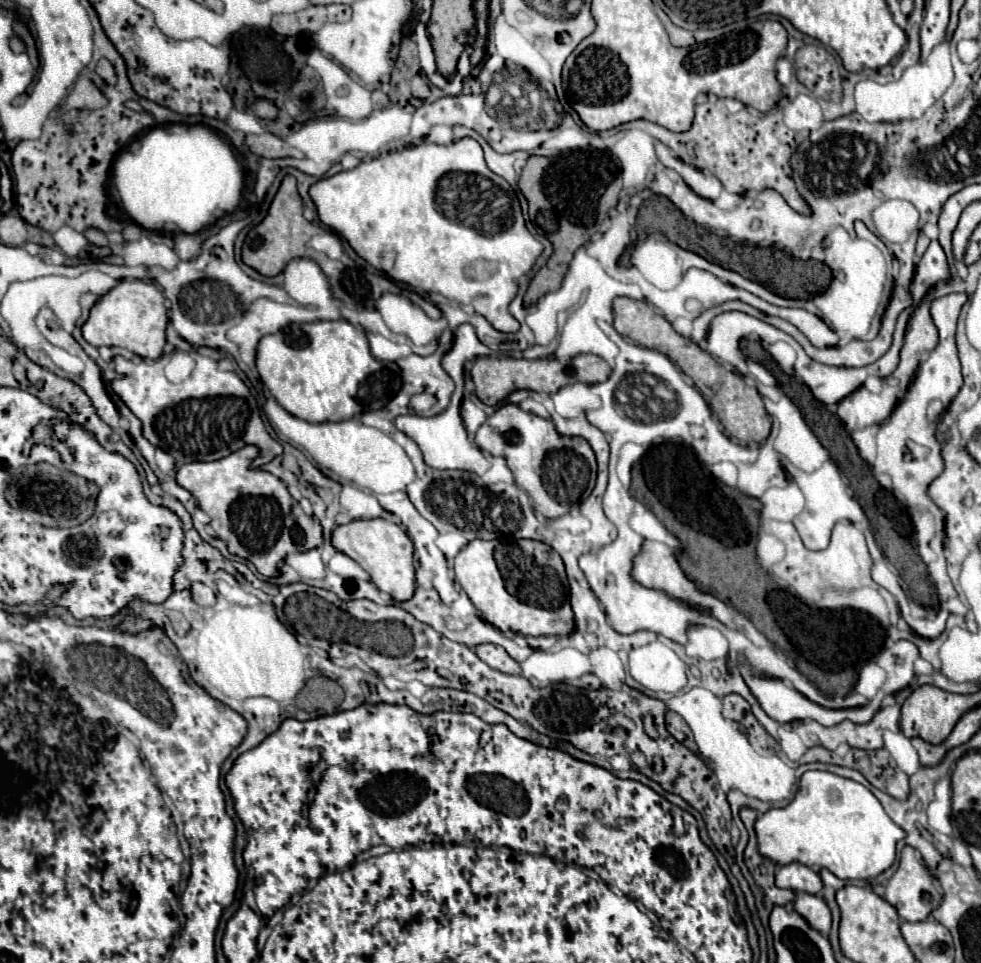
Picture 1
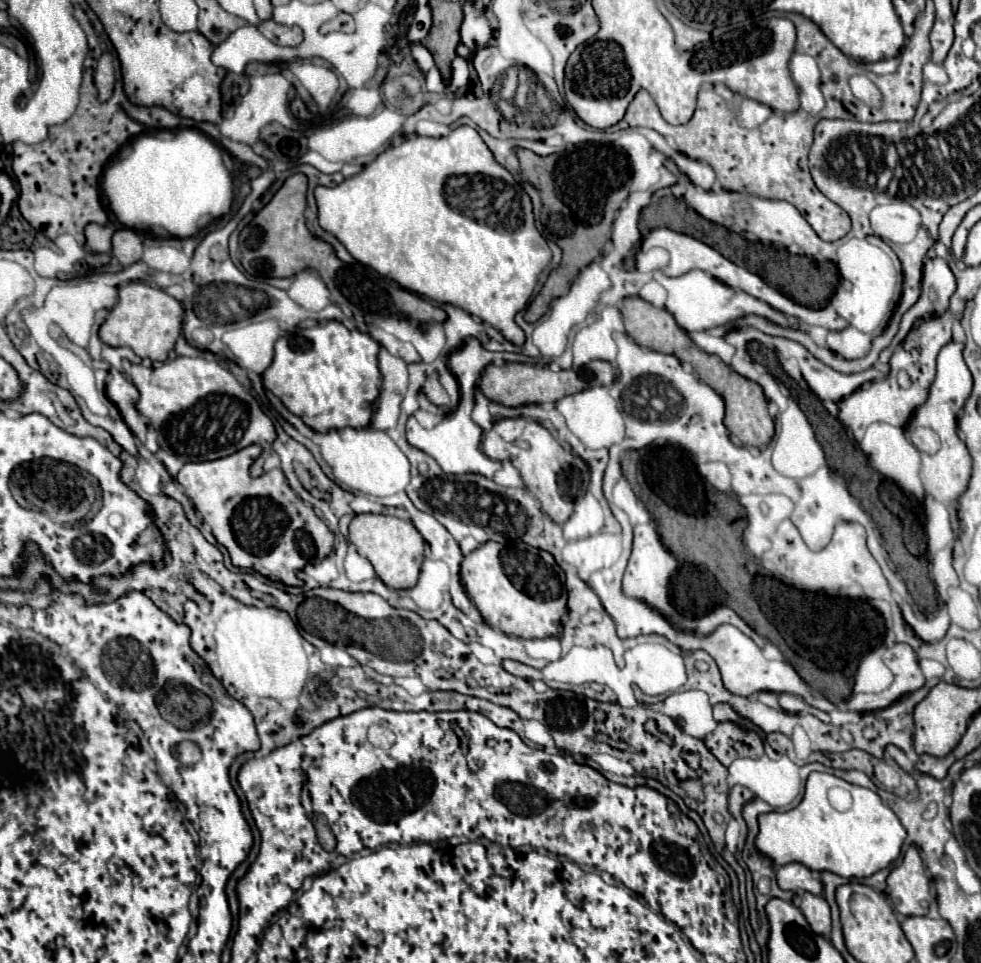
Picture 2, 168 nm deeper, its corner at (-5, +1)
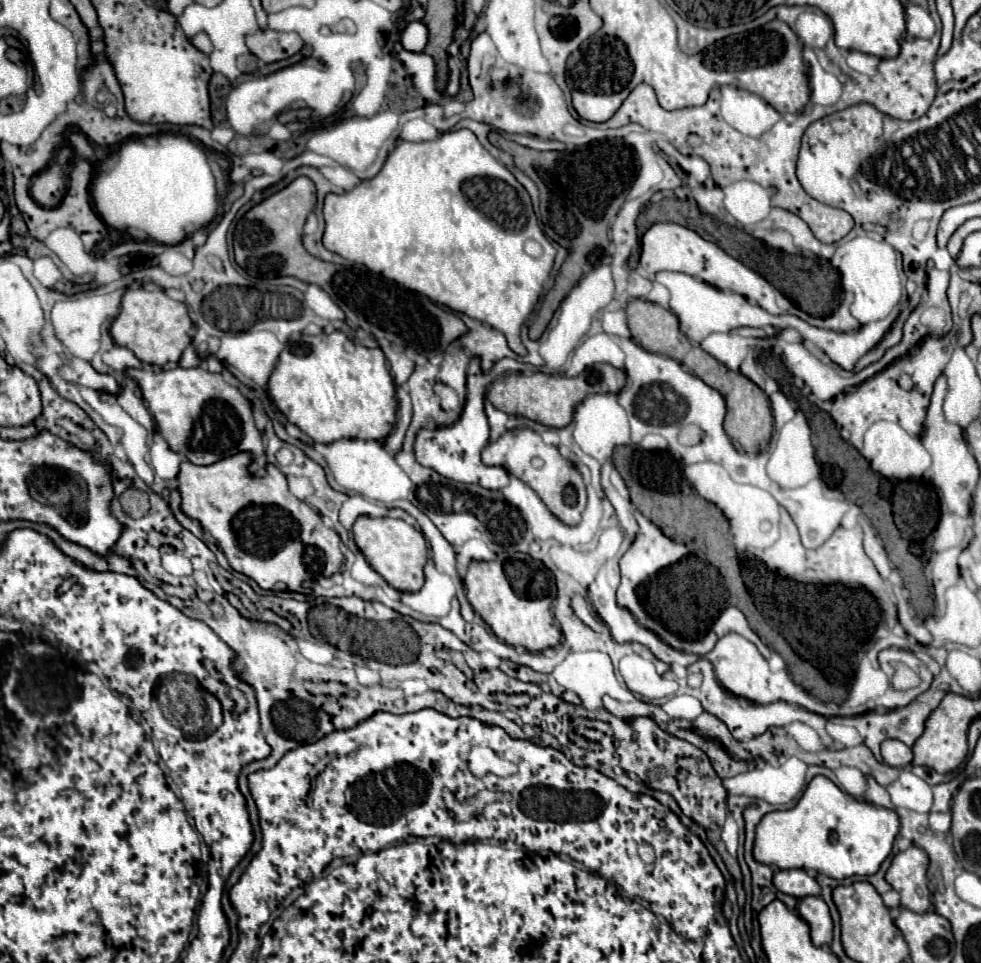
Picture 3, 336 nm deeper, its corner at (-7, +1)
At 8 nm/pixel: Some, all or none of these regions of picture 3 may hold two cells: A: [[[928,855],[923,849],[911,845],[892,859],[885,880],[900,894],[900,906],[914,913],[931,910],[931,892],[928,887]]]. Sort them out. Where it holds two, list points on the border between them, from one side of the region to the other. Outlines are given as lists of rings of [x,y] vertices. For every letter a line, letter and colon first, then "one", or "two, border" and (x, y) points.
A: one

